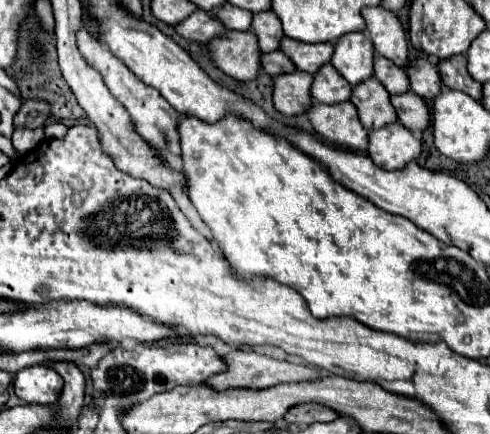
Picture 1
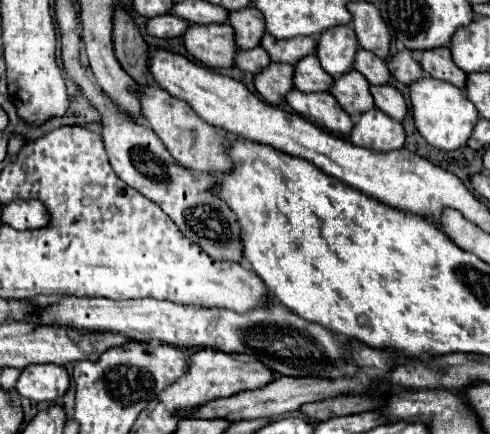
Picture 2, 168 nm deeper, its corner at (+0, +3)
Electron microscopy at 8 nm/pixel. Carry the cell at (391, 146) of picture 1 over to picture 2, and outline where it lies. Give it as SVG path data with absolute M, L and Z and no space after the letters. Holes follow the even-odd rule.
M370 110L362 114L362 118L354 124L350 140L356 146L386 154L404 146L406 132L400 122L388 118L388 114L382 110Z

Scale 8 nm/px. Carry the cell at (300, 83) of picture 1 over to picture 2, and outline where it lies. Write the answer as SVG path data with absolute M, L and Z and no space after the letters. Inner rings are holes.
M272 62L268 68L264 68L254 78L254 86L268 104L284 106L288 90L294 88L292 78L294 78L294 66L284 66L284 64Z

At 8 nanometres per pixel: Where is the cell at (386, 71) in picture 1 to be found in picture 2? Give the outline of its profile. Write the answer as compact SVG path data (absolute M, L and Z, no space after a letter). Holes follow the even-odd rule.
M360 48L358 54L356 54L356 62L354 62L356 70L362 72L366 76L366 80L374 86L384 86L384 84L390 84L390 70L388 70L388 64L386 60L378 58L376 54Z

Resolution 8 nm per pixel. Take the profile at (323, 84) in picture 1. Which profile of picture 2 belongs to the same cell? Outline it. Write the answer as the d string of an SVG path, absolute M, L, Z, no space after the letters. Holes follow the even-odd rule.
M314 54L302 58L294 68L294 88L300 92L328 92L334 84L334 78L320 66Z

